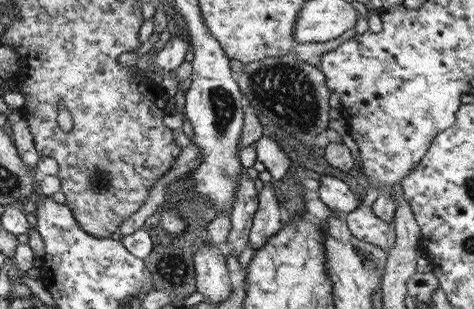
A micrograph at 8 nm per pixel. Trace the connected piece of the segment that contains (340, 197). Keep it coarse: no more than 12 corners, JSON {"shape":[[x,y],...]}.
{"shape":[[324,175],[316,194],[329,209],[347,215],[361,200],[343,180]]}

